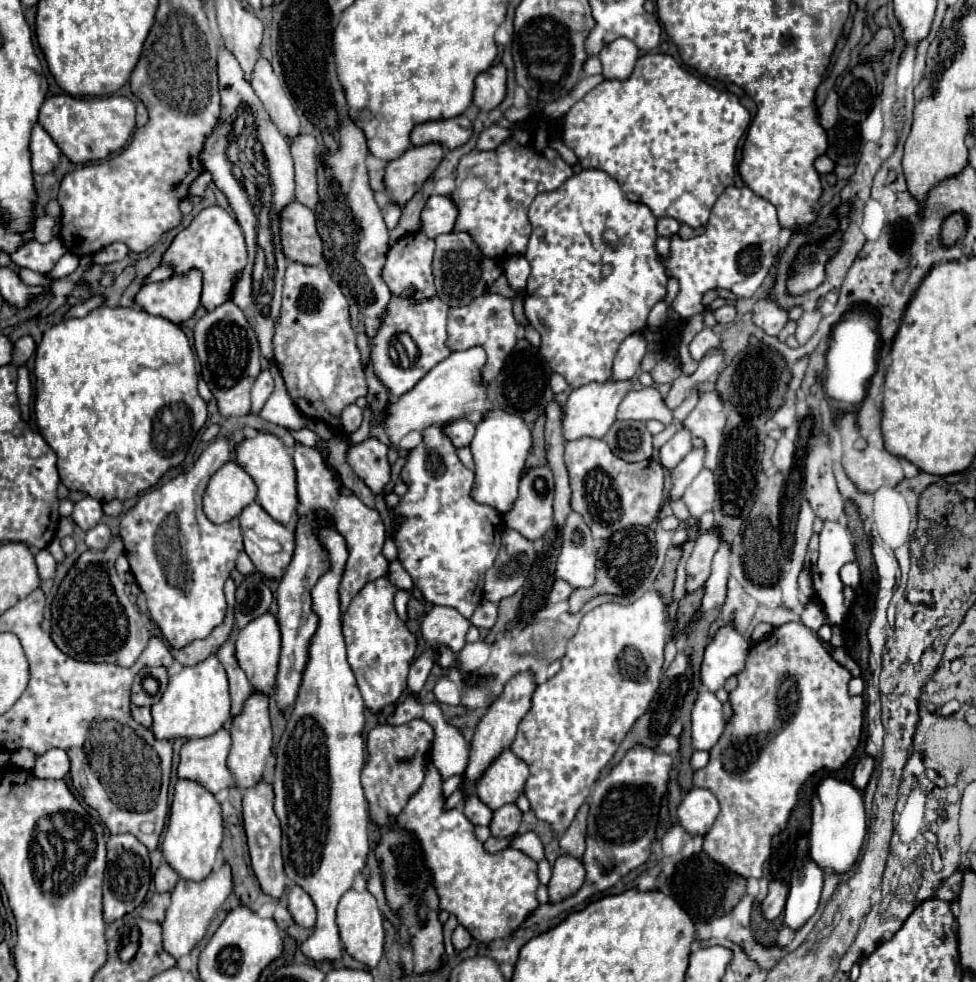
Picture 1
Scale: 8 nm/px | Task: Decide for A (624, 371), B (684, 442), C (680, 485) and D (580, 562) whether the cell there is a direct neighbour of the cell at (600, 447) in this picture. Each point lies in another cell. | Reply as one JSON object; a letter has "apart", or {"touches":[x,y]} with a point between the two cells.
{"A":"apart","B":{"touches":[663,466]},"C":{"touches":[666,487]},"D":{"touches":[586,524]}}

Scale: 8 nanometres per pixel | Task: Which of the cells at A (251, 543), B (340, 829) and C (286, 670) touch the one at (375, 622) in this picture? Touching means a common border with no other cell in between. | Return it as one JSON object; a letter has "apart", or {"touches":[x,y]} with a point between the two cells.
{"A":"apart","B":{"touches":[349,664]},"C":{"touches":[360,590]}}

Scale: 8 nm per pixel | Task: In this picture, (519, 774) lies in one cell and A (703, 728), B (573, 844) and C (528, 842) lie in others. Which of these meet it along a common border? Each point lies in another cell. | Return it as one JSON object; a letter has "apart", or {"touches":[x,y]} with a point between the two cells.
{"A":"apart","B":"apart","C":"apart"}

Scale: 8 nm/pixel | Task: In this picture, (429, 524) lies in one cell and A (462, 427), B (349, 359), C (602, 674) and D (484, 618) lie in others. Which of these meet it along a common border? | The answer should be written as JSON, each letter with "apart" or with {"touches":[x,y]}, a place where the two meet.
{"A":{"touches":[447,436]},"B":"apart","C":"apart","D":{"touches":[476,608]}}

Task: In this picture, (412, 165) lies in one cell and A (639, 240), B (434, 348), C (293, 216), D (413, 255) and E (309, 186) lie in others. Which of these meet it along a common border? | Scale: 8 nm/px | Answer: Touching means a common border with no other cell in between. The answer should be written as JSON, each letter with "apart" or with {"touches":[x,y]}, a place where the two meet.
{"A":"apart","B":"apart","C":"apart","D":"apart","E":"apart"}

